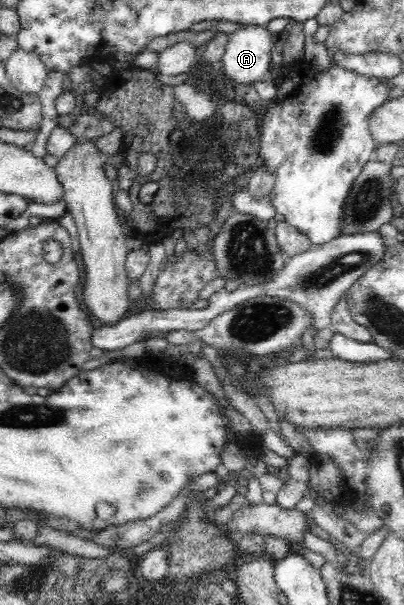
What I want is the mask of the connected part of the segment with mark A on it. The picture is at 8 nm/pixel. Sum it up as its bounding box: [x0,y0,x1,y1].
[222,24,277,88]

